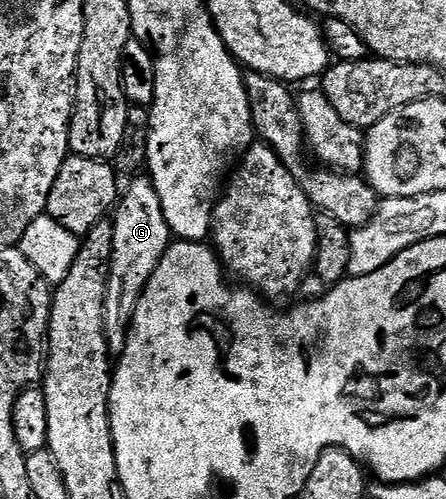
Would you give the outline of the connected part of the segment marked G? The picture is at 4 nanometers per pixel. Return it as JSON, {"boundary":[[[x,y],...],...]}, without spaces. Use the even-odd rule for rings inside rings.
{"boundary":[[[137,177],[130,183],[133,184],[126,191],[124,188],[111,219],[113,252],[105,298],[105,336],[113,353],[120,353],[125,347],[125,338],[129,336],[129,325],[133,321],[137,303],[161,263],[161,258],[165,256],[165,251],[171,246],[167,217],[163,217],[163,205],[159,205],[159,193],[155,193],[152,179]]]}

